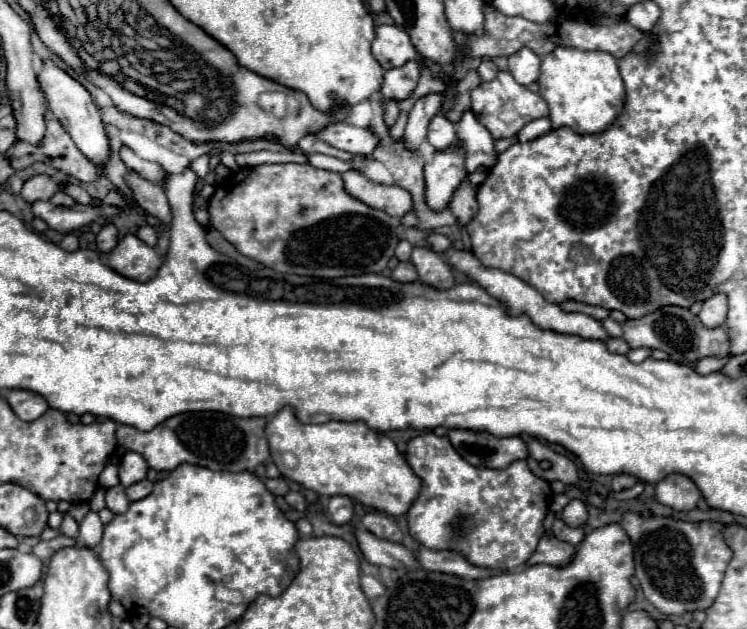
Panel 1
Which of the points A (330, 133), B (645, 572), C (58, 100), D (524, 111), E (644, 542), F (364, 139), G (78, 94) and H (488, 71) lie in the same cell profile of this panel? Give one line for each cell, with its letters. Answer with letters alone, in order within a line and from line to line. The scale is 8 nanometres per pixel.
A F
B E
C G
D
H

